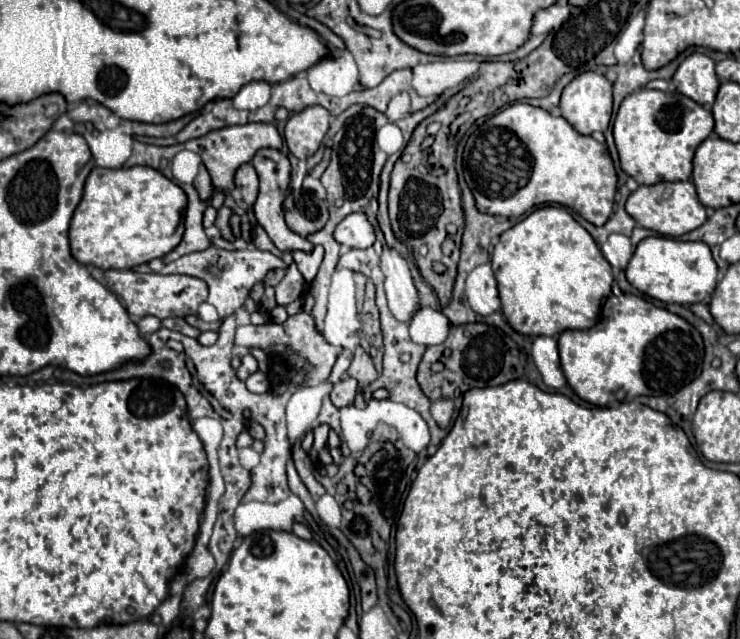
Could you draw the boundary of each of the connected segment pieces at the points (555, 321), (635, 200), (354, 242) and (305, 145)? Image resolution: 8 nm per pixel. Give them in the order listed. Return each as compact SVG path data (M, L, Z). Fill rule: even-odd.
M546 205L546 207L538 207L534 209L526 219L522 219L520 223L516 223L514 227L510 227L508 231L504 231L494 247L494 253L492 253L492 267L496 271L496 281L498 281L498 287L500 287L500 301L502 301L502 313L504 317L508 319L508 323L522 335L558 335L560 331L564 329L586 329L586 327L592 327L596 323L596 317L600 313L600 305L602 305L602 299L610 293L610 287L612 287L612 267L608 267L608 261L604 259L604 255L600 255L600 247L596 245L596 241L592 239L592 235L580 225L574 221L574 217L570 213L566 213L566 209L562 207L552 207L552 205Z
M660 181L654 185L640 185L626 201L626 213L646 229L652 229L660 235L680 237L698 229L706 221L706 209L698 201L696 189L690 181Z
M352 213L336 225L334 239L350 249L368 249L376 237L368 217L364 213Z
M312 105L298 113L292 113L284 131L288 151L298 159L312 157L318 151L328 125L330 113L320 105Z

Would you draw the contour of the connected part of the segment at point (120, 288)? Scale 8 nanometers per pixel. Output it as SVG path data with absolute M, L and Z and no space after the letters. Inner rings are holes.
M108 269L104 271L108 289L120 299L120 303L126 307L126 311L134 317L154 315L158 319L166 317L184 317L184 315L196 315L198 305L206 301L208 297L208 285L198 277L188 275L160 275L160 273L138 273L138 271L118 271Z

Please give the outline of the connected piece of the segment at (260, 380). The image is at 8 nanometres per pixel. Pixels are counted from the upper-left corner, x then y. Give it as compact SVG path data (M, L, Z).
M256 371L246 379L246 387L252 393L268 393L268 377L262 371Z

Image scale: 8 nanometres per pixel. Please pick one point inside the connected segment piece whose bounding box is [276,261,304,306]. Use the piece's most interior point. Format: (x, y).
(287, 290)

